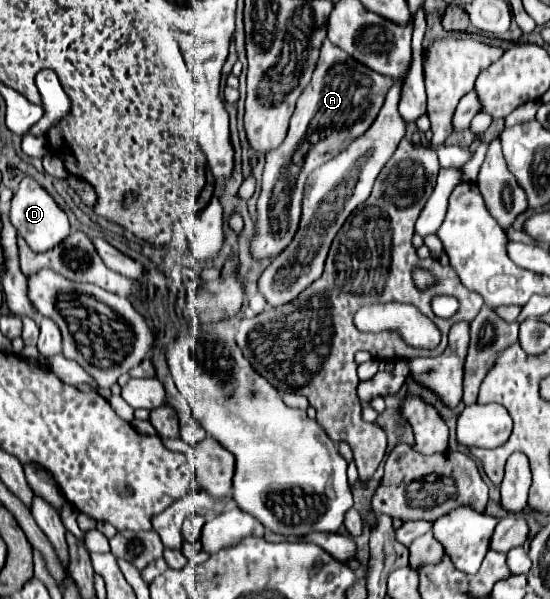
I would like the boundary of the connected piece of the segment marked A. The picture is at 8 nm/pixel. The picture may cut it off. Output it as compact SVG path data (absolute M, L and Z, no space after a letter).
M324 39L312 81L296 103L286 139L274 151L266 153L262 191L258 197L256 239L252 241L252 253L256 257L274 257L292 241L300 219L300 201L308 173L336 157L372 125L392 85L392 77L368 69Z

